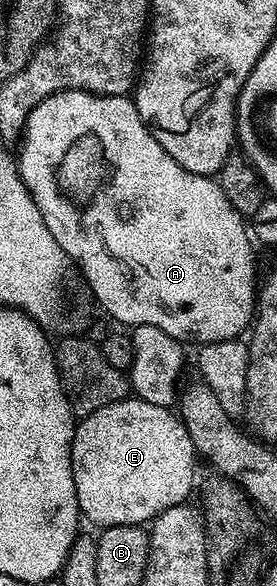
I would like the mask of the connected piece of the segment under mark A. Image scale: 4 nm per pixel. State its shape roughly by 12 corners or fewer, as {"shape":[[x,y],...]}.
{"shape":[[56,92],[19,167],[118,325],[236,340],[246,217],[128,95]]}

